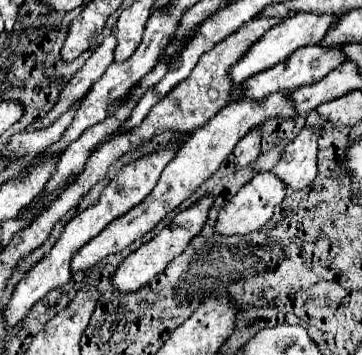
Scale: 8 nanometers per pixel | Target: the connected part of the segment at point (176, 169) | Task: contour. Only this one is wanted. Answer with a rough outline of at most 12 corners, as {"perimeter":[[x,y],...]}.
{"perimeter":[[291,93],[229,103],[193,131],[137,207],[71,259],[71,273],[125,249],[175,211]]}

